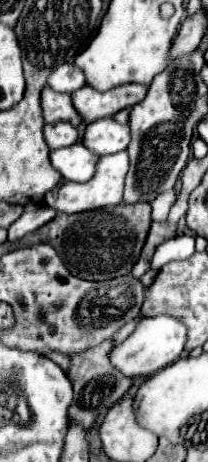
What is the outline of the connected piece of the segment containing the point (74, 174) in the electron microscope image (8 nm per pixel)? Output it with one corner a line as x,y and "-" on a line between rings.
75,143
67,149
51,151
53,167
67,181
89,181
95,175
99,155
89,151
83,143

